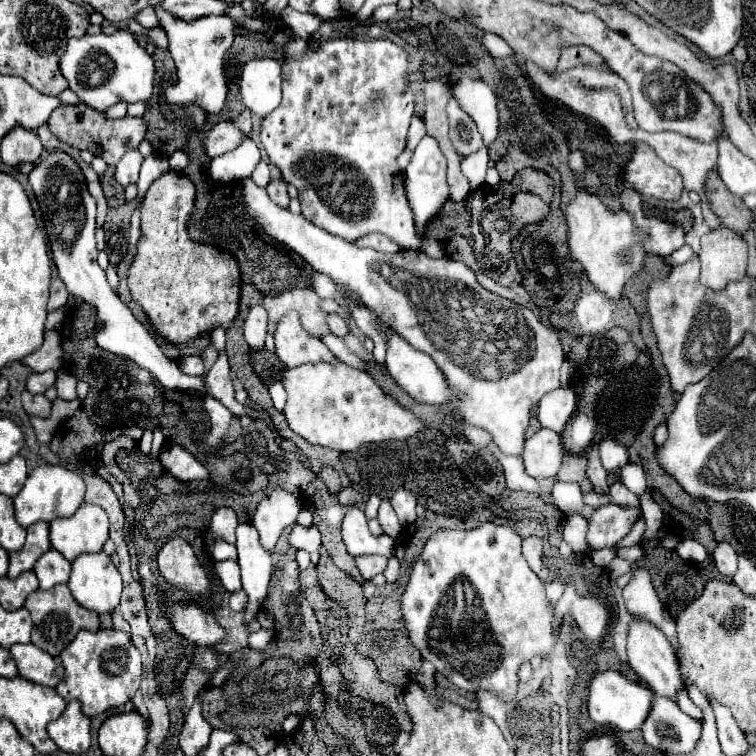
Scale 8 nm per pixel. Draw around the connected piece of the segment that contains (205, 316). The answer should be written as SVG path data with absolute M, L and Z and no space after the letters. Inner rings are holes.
M167 171L167 173L163 173L159 179L155 179L155 181L149 185L147 195L145 195L145 199L143 199L143 203L141 203L141 233L143 233L143 235L141 235L141 239L139 239L139 247L137 247L135 261L133 261L131 269L129 269L129 291L131 291L131 295L133 295L133 299L135 299L135 303L147 313L149 321L153 323L153 327L155 327L167 341L171 341L171 343L187 343L189 339L193 339L193 337L197 337L197 335L203 335L203 333L215 329L217 325L225 325L225 329L227 329L227 327L233 323L233 317L237 317L237 309L239 309L239 285L241 285L241 275L239 275L237 261L235 261L227 251L223 251L223 249L217 249L217 247L213 247L213 245L209 245L209 243L195 243L195 241L191 241L189 233L187 233L187 225L185 225L185 223L187 223L187 219L189 219L189 215L191 215L193 201L195 201L195 185L193 185L191 179L187 179L187 175L183 175L183 173Z

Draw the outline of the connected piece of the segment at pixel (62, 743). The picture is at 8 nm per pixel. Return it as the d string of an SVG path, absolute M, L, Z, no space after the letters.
M69 701L63 715L49 723L49 737L67 753L87 753L91 747L91 719L81 711L79 701Z

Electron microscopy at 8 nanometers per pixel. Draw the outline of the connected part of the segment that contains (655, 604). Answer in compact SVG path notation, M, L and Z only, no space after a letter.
M645 569L635 571L631 583L623 589L623 599L625 599L625 607L627 607L629 615L643 619L643 621L649 621L657 629L661 629L661 633L669 639L673 653L679 657L679 653L677 653L679 641L677 641L677 635L675 635L675 621L663 609L657 593L651 585L649 573Z

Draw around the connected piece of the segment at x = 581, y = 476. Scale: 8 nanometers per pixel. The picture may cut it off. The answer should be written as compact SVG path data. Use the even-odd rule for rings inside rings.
M567 453L561 463L561 471L557 475L561 481L575 481L581 485L581 491L587 493L593 487L589 485L589 479L585 477L585 455L571 455Z

